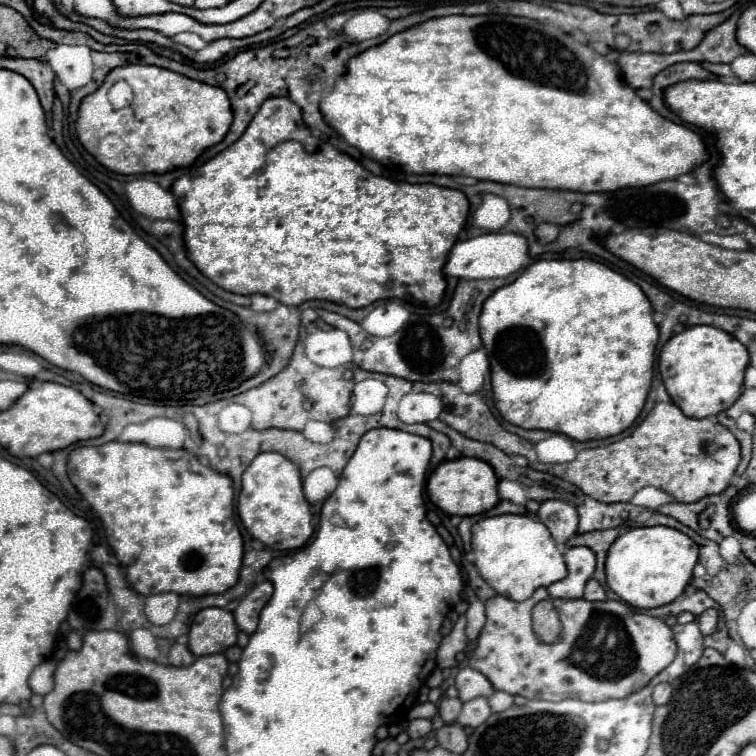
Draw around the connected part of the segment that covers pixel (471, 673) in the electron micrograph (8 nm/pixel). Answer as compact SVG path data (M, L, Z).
M462 667L458 671L456 689L458 689L458 699L462 703L476 699L476 697L490 697L494 693L494 687L488 681L488 677L470 667Z

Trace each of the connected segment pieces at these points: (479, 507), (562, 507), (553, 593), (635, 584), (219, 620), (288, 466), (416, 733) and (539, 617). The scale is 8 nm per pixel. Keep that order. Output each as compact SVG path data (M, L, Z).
M458 457L454 461L444 461L428 479L428 495L434 505L438 505L448 515L480 515L490 511L498 501L498 477L492 467L482 459L472 457Z
M544 501L536 513L529 512L528 515L544 523L558 545L564 545L578 529L578 513L564 501Z
M570 547L564 553L564 561L568 567L568 575L562 581L556 581L548 587L550 597L558 599L580 599L584 595L584 587L594 573L596 555L588 547Z
M636 527L612 543L606 557L608 587L636 609L652 609L672 603L684 593L698 563L700 547L682 531L672 527Z
M210 607L202 609L190 627L188 633L188 647L196 657L224 653L232 645L236 645L238 627L234 617L226 609Z
M260 453L242 475L242 491L238 497L238 515L250 535L270 549L300 549L312 537L310 505L302 493L298 467L276 453Z
M414 719L408 725L408 735L412 739L420 739L420 737L428 737L432 733L432 721L430 719Z
M548 599L540 601L532 609L532 619L534 619L534 631L544 643L552 643L560 637L560 619Z

